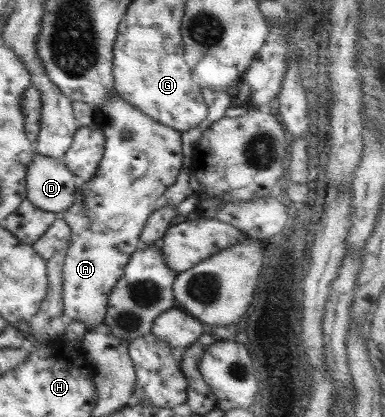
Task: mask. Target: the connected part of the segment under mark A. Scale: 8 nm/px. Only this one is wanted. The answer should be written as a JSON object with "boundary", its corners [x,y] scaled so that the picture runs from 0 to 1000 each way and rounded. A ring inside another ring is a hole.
{"boundary":[[[301,216],[286,218],[286,237],[257,259],[255,288],[244,297],[273,326],[265,386],[255,393],[249,422],[239,424],[239,432],[205,434],[187,494],[151,513],[184,547],[182,585],[164,638],[166,755],[174,767],[216,772],[229,789],[260,777],[275,760],[283,705],[322,657],[322,640],[343,607],[369,595],[361,566],[384,520],[431,489],[426,458],[460,434],[478,398],[470,317],[379,278],[332,249],[332,242],[306,233]],[[296,518],[312,518],[312,528],[322,528],[322,547],[312,556],[281,552],[281,528]]]}

